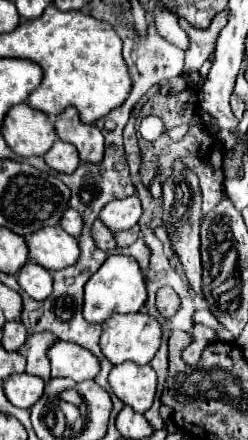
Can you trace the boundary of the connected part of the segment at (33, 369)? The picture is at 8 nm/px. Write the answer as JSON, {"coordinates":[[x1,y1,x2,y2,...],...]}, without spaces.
{"coordinates":[[32,333,26,343,18,349,26,359,26,373,36,375,42,379,50,379,50,365,48,365,48,349,58,341,50,333]]}

